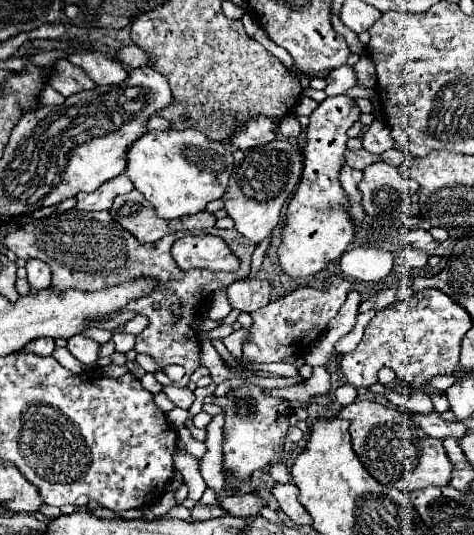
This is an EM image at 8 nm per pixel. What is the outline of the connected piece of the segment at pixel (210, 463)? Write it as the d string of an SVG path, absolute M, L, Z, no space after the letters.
M225 410L219 412L217 416L213 416L211 424L207 426L207 440L205 440L207 452L199 460L201 462L201 476L207 482L207 486L213 488L215 492L221 492L221 488L223 488L223 478L219 478L221 466L223 466L223 452L221 452L223 418L225 418Z

